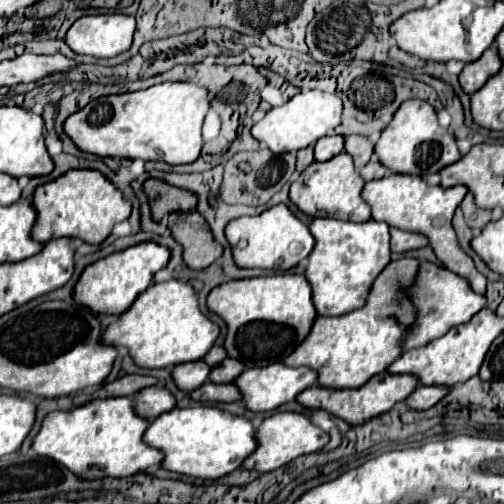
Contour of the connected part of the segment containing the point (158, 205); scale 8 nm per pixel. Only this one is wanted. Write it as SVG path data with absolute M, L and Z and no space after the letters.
M149 178L143 182L143 192L149 198L151 204L151 218L155 222L161 222L163 216L171 212L189 212L195 208L197 198L185 190L177 190L175 186L169 186L167 182Z

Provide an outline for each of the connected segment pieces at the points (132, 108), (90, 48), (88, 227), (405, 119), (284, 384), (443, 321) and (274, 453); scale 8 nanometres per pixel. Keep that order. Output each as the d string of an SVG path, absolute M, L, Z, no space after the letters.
M165 82L147 90L103 96L71 114L63 132L81 152L129 160L161 160L167 164L189 164L201 152L201 126L209 110L205 88L189 82Z
M127 14L83 16L67 32L65 42L77 54L111 58L129 50L135 18Z
M69 170L57 180L37 186L31 204L37 212L31 236L41 244L63 236L79 238L87 244L101 244L111 234L111 228L131 214L129 200L97 170Z
M405 100L397 108L393 120L385 126L375 144L375 154L389 172L409 176L427 176L431 172L439 172L441 168L461 158L455 138L445 128L439 126L433 106L427 104L425 100Z
M269 364L265 368L247 368L243 370L237 380L233 382L239 392L241 392L241 402L245 404L247 410L251 412L269 412L269 410L275 410L279 404L283 402L291 402L295 400L295 396L309 388L309 386L315 386L317 382L317 374L309 368L289 368L289 366L283 366L283 364Z
M421 260L419 268L421 270L417 272L417 280L409 288L409 298L417 310L417 320L415 320L413 328L409 328L409 332L405 334L405 338L401 342L403 352L411 350L411 348L425 346L435 338L441 338L451 328L469 322L485 306L485 296L475 294L471 290L471 286L461 276L453 274L451 270L441 268L433 262L427 262L427 260Z
M277 412L273 416L267 416L255 430L255 438L257 438L255 452L249 454L241 466L257 472L271 472L275 468L281 468L291 460L295 460L297 456L321 450L329 442L329 436L321 428L313 426L307 414L297 414L297 412Z

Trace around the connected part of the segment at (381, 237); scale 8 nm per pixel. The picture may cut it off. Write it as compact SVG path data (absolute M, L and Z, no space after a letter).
M313 218L309 222L309 232L315 238L315 246L307 258L305 264L305 278L311 286L313 292L313 306L319 316L341 316L353 310L359 310L365 306L369 288L377 274L389 264L389 226L385 222L375 222L367 220L361 224L355 222L343 222L343 220L333 220L333 218Z

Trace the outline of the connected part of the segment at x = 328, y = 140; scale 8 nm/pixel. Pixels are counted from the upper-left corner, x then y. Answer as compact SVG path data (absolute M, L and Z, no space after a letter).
M331 134L331 136L323 136L315 142L315 148L313 148L313 156L317 162L325 162L327 158L333 158L335 154L341 154L343 152L343 136L337 136L337 134Z

